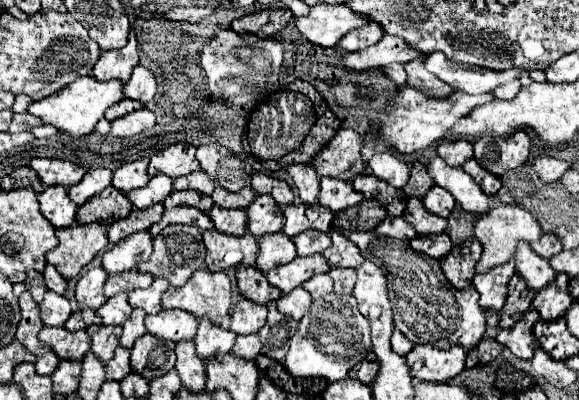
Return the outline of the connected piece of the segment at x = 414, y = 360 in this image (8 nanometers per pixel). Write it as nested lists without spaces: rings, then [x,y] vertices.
[[[419,344],[405,356],[405,362],[413,378],[445,384],[465,368],[465,350],[461,346],[437,350],[429,344]]]

